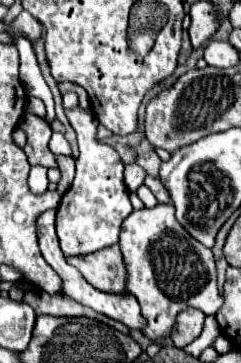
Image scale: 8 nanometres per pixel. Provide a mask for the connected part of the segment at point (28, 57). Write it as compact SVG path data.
M18 36L16 38L16 48L20 52L20 78L22 78L22 84L26 88L26 92L34 98L40 98L44 104L46 104L46 117L45 120L51 124L56 120L56 114L54 114L54 100L52 100L52 94L50 94L50 88L48 84L44 82L42 78L42 72L38 68L38 62L36 62L36 56L34 56L34 50L32 50L32 44Z

